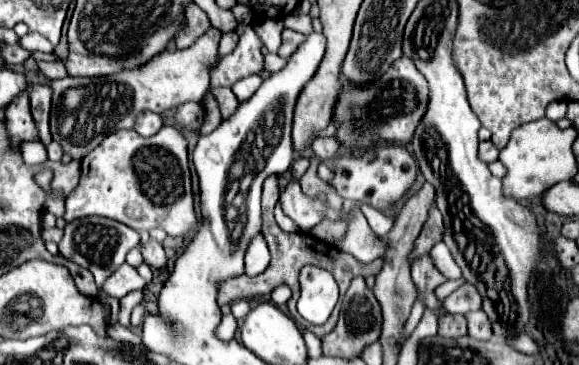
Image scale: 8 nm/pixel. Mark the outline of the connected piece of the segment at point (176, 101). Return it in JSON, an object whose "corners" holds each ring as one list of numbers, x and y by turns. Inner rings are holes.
{"corners":[[209,27,207,33,203,33,189,49,163,51,141,67,125,69,125,71,105,75,105,77,63,77,63,79,51,81,49,87,53,91,53,97,51,97,51,121,49,121,49,125,51,125,53,139,63,147,63,153,71,155,75,161,81,161,89,151,93,151,113,131,133,129,135,119,141,111,163,113,163,111,175,109,187,101,201,101,203,95,207,93,207,87,209,87,211,67,215,67,215,63,219,59,219,55,217,55,219,39,221,39,221,31,217,31,215,27]]}

